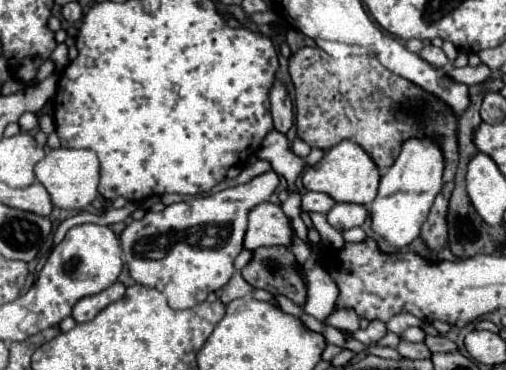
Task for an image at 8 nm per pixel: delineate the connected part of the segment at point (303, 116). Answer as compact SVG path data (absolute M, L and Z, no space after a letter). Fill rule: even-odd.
M323 38L312 39L322 50L305 46L297 50L289 60L288 71L294 85L294 102L297 104L297 114L295 114L297 136L311 148L321 148L321 150L329 150L341 140L357 142L375 160L379 168L387 168L393 164L393 160L401 150L401 142L405 142L407 138L429 136L437 140L445 156L445 186L441 194L435 198L431 214L421 228L421 238L431 250L435 252L441 250L447 244L445 214L459 158L457 138L455 138L457 116L451 112L449 106L445 106L433 94L389 72L385 66L377 62L377 58L365 56L365 61L362 61L362 49L366 50L368 55L375 56L367 48L357 44L331 42ZM329 56L338 60L338 65L333 65Z

